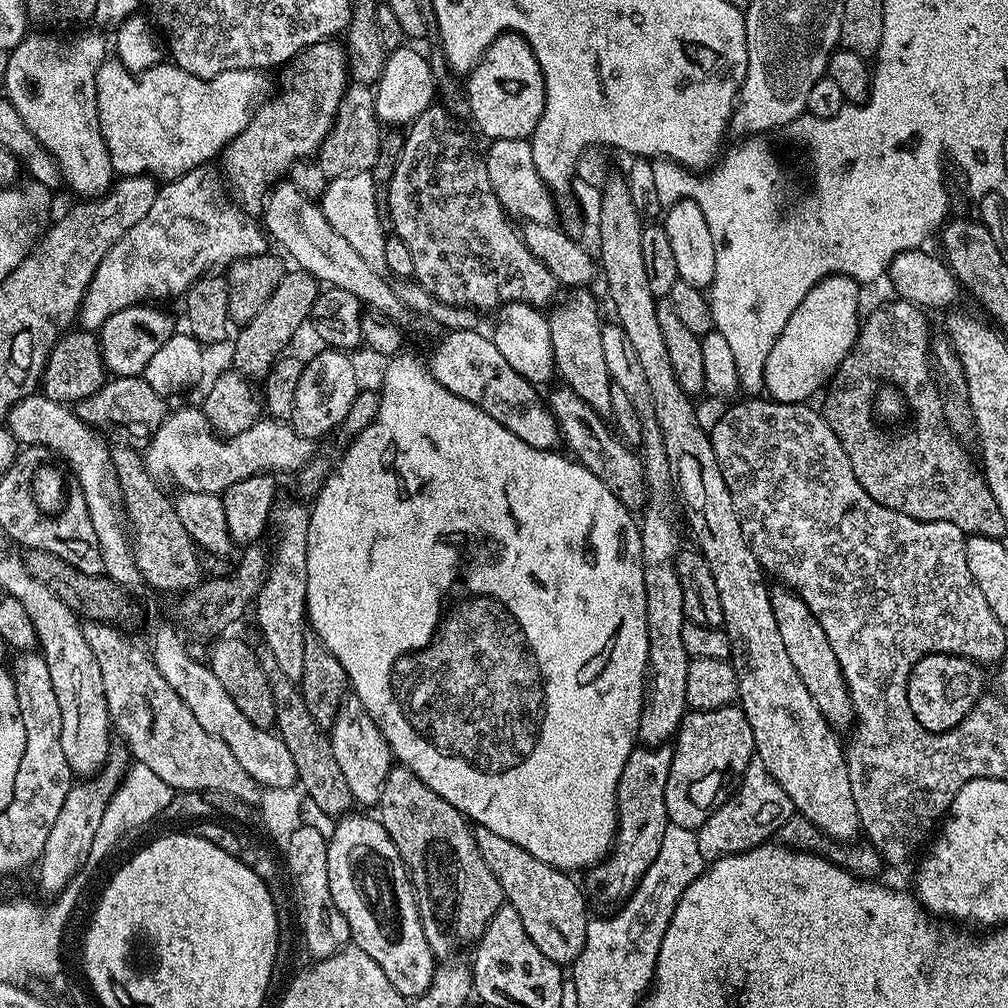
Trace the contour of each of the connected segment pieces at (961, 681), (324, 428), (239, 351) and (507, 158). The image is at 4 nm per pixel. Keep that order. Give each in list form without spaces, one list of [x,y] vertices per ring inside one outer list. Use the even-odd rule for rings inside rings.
[[[931,652],[929,656],[923,656],[912,667],[908,684],[910,709],[914,712],[915,723],[936,733],[949,732],[960,725],[985,691],[984,676],[980,672],[983,672],[981,665],[965,656],[947,652]]]
[[[324,350],[304,365],[304,373],[298,382],[296,391],[296,409],[292,412],[291,425],[300,436],[308,440],[319,441],[319,436],[339,429],[354,406],[354,398],[362,390],[362,384],[356,377],[356,368],[347,351]]]
[[[288,270],[282,282],[276,288],[270,302],[253,318],[248,325],[239,329],[240,337],[236,340],[236,353],[232,360],[235,371],[245,375],[253,382],[265,379],[278,360],[285,355],[288,343],[300,332],[303,324],[309,323],[312,307],[322,291],[320,281],[306,271]]]
[[[502,138],[487,145],[484,165],[490,178],[490,186],[509,217],[521,216],[521,221],[533,224],[551,224],[557,218],[554,193],[544,184],[534,166],[534,150],[527,139]]]

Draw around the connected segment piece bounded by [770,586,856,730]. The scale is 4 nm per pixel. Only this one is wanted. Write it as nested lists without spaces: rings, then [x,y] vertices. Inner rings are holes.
[[[776,586],[770,591],[770,606],[774,610],[774,622],[778,622],[778,634],[782,634],[782,642],[786,645],[786,654],[790,654],[790,662],[794,662],[794,670],[798,670],[798,678],[806,682],[806,690],[814,702],[818,702],[818,710],[828,719],[829,724],[837,730],[851,729],[856,720],[856,710],[852,707],[852,695],[848,693],[848,684],[844,681],[842,666],[834,654],[834,646],[826,634],[826,630],[810,614],[810,606],[802,602],[797,592],[787,586]]]

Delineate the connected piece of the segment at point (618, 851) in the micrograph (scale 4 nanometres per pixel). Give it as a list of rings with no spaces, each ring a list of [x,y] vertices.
[[[668,746],[633,747],[624,763],[616,791],[618,819],[614,843],[608,855],[590,872],[601,898],[608,904],[620,906],[632,897],[662,850],[662,840],[670,823],[666,814],[666,782],[671,765],[672,748]]]

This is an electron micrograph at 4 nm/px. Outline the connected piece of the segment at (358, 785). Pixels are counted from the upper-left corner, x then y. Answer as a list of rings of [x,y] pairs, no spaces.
[[[345,702],[340,706],[340,713],[336,715],[336,719],[330,728],[330,739],[333,746],[335,758],[338,760],[338,766],[342,768],[343,777],[346,778],[346,783],[350,786],[350,794],[353,801],[359,804],[379,805],[380,795],[384,789],[386,778],[394,767],[394,757],[390,746],[386,742],[386,738],[380,733],[380,726],[373,720],[372,716],[364,708],[364,705],[359,702]]]

